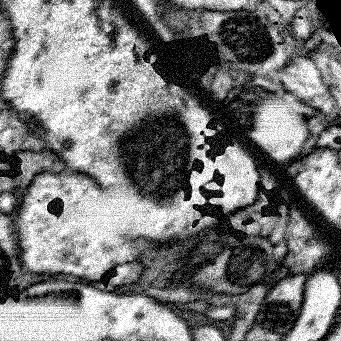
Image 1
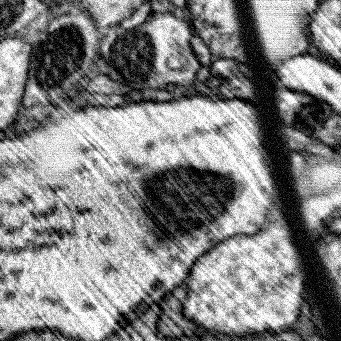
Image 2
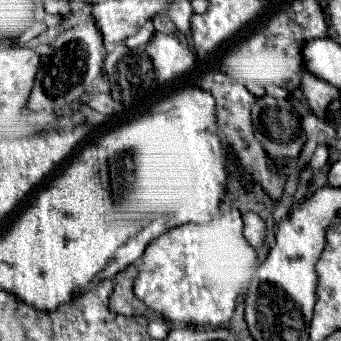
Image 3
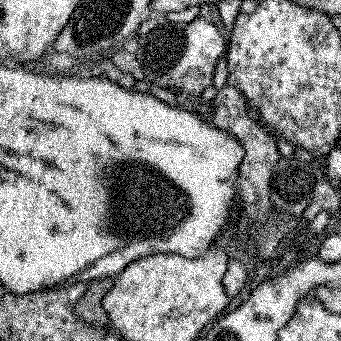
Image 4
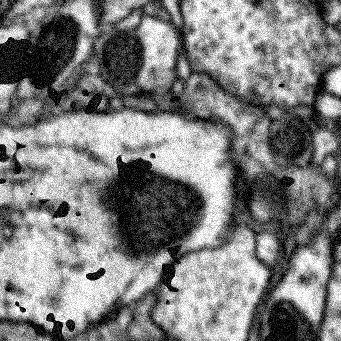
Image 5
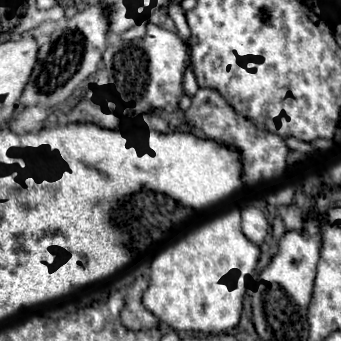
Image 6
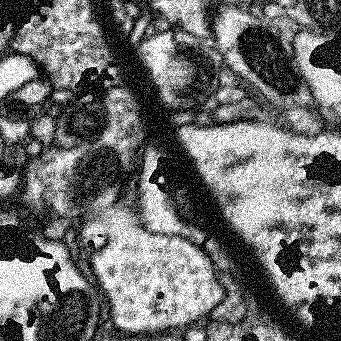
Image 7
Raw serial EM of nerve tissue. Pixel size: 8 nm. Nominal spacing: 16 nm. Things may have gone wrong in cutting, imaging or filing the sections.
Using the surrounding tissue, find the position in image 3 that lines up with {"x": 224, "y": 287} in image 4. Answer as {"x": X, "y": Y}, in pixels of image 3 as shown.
{"x": 247, "y": 240}

